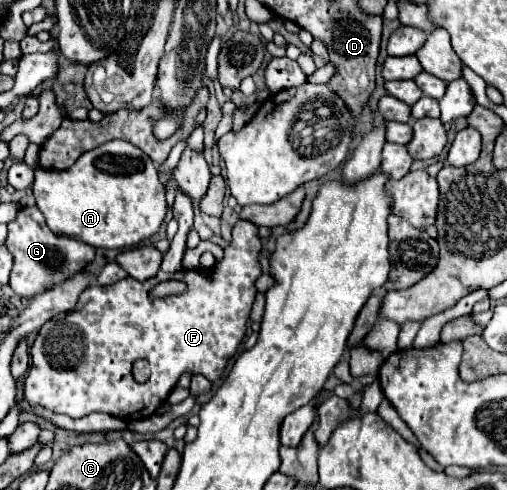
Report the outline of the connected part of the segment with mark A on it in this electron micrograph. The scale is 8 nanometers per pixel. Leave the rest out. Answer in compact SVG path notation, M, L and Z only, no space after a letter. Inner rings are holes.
M118 139L86 151L70 169L36 171L34 197L52 233L104 249L138 245L158 231L166 215L156 165L140 149Z

